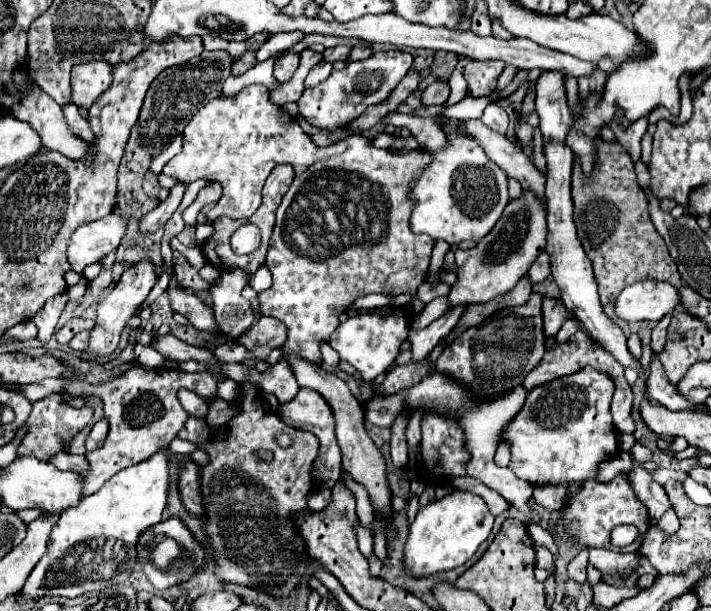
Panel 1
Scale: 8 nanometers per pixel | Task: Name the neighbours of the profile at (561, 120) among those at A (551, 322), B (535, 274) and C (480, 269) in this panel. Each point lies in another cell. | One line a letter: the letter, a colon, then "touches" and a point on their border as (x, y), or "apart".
A: touches (564, 305)
B: touches (549, 261)
C: touches (546, 226)

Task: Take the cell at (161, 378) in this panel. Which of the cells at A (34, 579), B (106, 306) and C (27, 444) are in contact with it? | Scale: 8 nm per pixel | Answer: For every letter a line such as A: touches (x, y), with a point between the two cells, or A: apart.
A: touches (118, 472)
B: apart
C: touches (48, 394)

